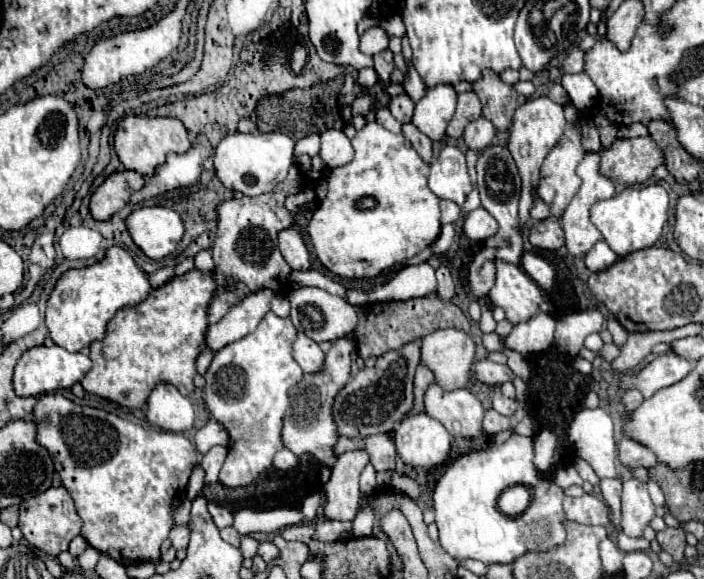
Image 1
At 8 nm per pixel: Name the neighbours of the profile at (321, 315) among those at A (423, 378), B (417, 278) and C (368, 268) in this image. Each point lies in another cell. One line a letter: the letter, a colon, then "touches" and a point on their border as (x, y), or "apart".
A: apart
B: touches (350, 304)
C: apart

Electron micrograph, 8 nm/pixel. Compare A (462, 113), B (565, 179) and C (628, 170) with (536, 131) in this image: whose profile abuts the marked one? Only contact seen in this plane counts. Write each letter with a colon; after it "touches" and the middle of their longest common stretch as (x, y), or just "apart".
A: apart
B: touches (553, 147)
C: apart

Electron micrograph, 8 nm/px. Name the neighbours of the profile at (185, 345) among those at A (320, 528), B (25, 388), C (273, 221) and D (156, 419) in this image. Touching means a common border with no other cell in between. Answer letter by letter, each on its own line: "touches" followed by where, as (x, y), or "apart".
A: apart
B: touches (91, 365)
C: touches (211, 298)
D: touches (165, 382)

